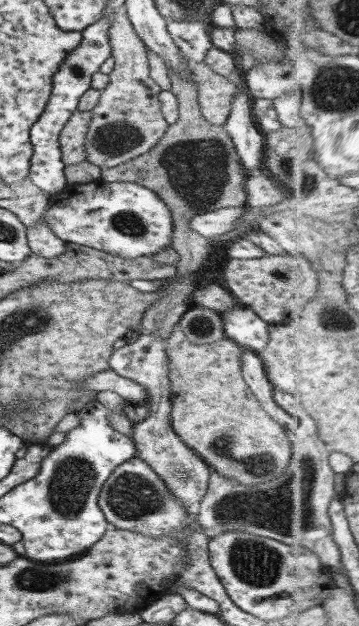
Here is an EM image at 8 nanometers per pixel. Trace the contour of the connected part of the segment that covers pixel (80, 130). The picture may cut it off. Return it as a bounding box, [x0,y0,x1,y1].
[60,110,92,166]

